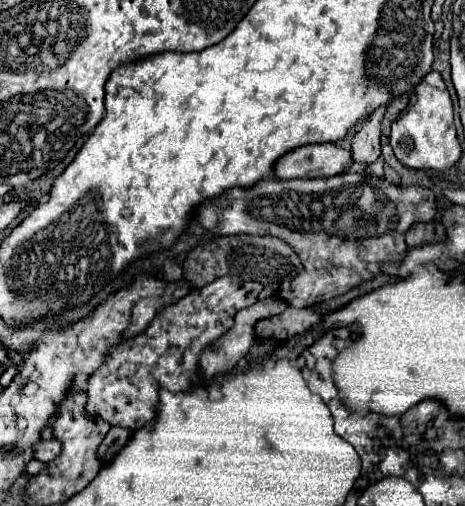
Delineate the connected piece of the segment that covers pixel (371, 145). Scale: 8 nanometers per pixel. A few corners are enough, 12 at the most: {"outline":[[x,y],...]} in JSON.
{"outline":[[385,108],[375,110],[355,134],[355,162],[369,166],[381,156]]}

